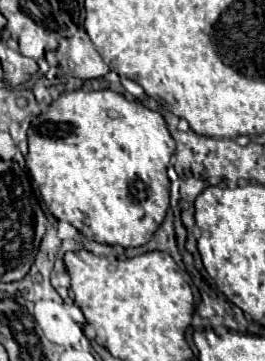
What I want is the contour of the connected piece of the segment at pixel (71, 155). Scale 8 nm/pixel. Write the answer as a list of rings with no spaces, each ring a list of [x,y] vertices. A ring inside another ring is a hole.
[[[73,90],[61,94],[47,112],[31,122],[27,140],[27,169],[45,206],[57,220],[69,222],[85,238],[99,244],[131,248],[151,240],[169,208],[167,168],[175,152],[175,140],[159,112],[131,102],[113,90]]]

